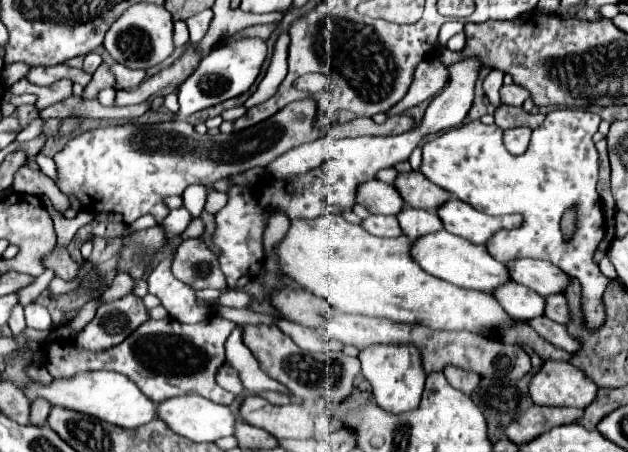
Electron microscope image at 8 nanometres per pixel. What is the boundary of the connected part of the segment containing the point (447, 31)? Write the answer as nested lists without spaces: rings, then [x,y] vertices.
[[[447,22],[444,23],[440,29],[437,46],[440,48],[444,48],[446,46],[447,41],[454,35],[459,32],[462,32],[464,29],[464,25],[460,22]]]

